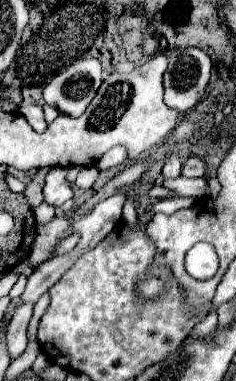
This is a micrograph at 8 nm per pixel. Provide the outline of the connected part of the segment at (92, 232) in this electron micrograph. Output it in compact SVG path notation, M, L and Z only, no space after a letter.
M115 194L103 202L99 202L89 216L79 222L73 222L69 235L79 232L79 244L87 250L97 246L115 226L121 224L121 210L125 204L125 194Z

